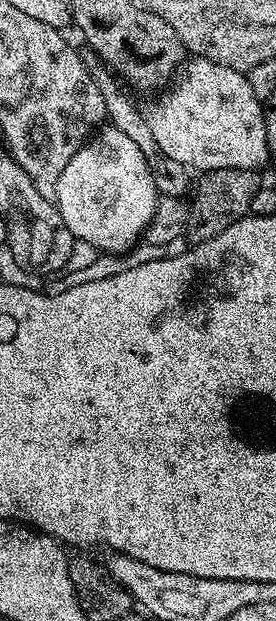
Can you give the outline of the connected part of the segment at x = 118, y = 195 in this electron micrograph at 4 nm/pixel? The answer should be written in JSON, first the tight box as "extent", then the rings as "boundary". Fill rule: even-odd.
{"extent":[56,127,159,255],"boundary":[[[102,127],[91,136],[86,144],[68,159],[68,167],[60,171],[60,179],[56,183],[56,204],[68,231],[79,242],[91,245],[99,254],[122,255],[133,250],[145,234],[148,223],[156,211],[159,192],[153,185],[148,163],[140,149],[128,139],[124,132],[113,127]]]}

